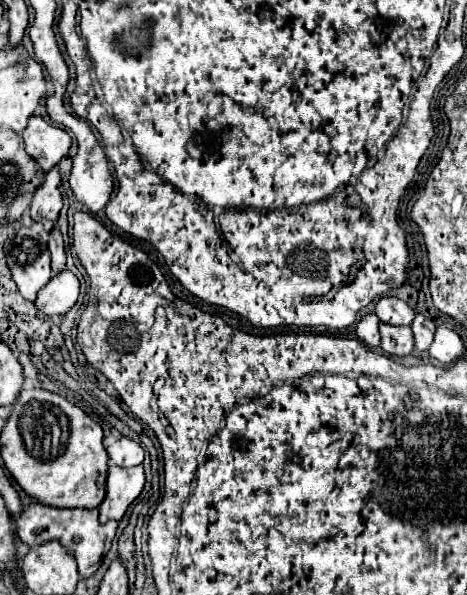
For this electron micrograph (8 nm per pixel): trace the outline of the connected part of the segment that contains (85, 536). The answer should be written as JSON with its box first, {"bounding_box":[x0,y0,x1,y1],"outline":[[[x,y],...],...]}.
{"bounding_box":[17,504,118,578],"outline":[[[31,504],[29,508],[23,510],[21,518],[17,520],[17,536],[33,546],[39,546],[49,540],[59,540],[63,546],[75,552],[79,574],[89,578],[93,572],[101,566],[101,558],[110,549],[111,542],[116,535],[118,522],[110,520],[105,524],[99,522],[99,512],[95,510],[85,510],[85,508],[47,508],[41,504]]]}

